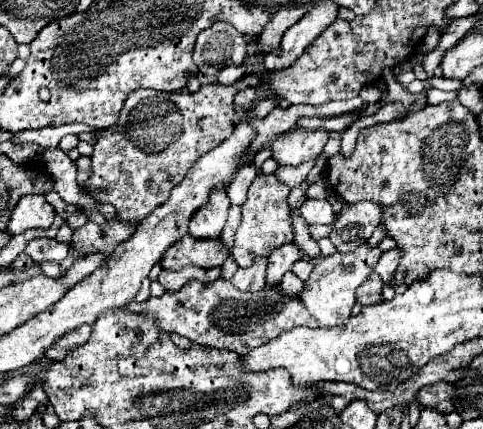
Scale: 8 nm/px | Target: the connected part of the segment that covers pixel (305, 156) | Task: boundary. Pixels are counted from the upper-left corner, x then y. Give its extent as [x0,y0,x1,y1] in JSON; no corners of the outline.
[271,128,327,166]

